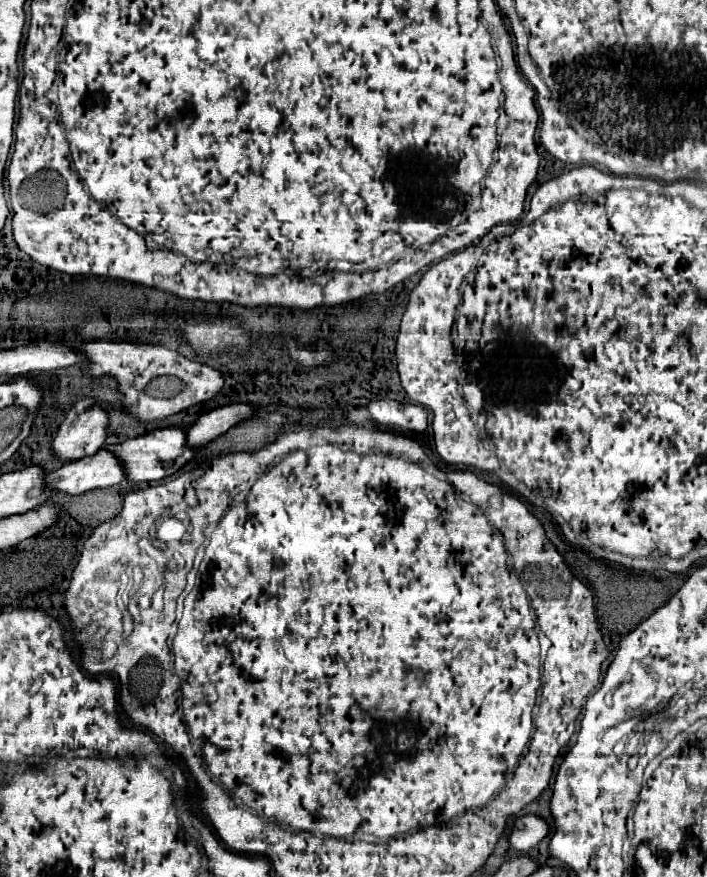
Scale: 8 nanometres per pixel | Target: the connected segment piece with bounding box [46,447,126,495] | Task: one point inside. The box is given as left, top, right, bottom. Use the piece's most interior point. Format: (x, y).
(102, 469)

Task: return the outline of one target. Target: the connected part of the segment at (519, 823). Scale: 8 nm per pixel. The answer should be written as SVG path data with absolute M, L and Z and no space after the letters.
M522 815L514 823L514 831L510 835L510 843L520 853L526 853L536 843L540 843L550 833L550 825L540 815Z

